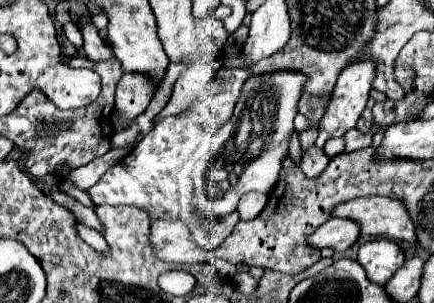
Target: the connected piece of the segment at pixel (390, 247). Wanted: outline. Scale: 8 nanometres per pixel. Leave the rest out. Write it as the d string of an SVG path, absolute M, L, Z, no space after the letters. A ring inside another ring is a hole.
M373 239L359 247L357 261L367 271L369 281L377 285L385 285L395 275L395 271L403 265L405 255L395 241Z

